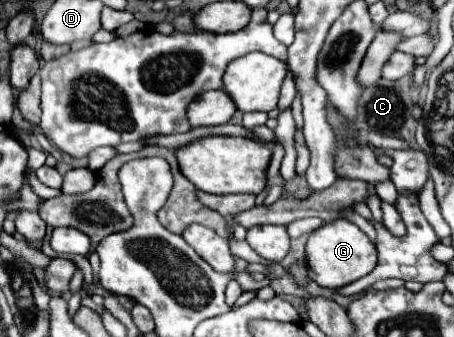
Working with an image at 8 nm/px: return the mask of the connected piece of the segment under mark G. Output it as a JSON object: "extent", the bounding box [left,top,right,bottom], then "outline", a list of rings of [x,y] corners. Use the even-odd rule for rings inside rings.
{"extent":[305,220,377,288],"outline":[[[335,220],[331,224],[323,224],[315,232],[309,234],[307,246],[305,246],[305,256],[307,256],[307,272],[309,280],[317,282],[323,288],[341,288],[347,286],[365,274],[369,274],[375,268],[377,262],[377,250],[369,242],[369,238],[355,226],[353,222],[347,220]]]}

